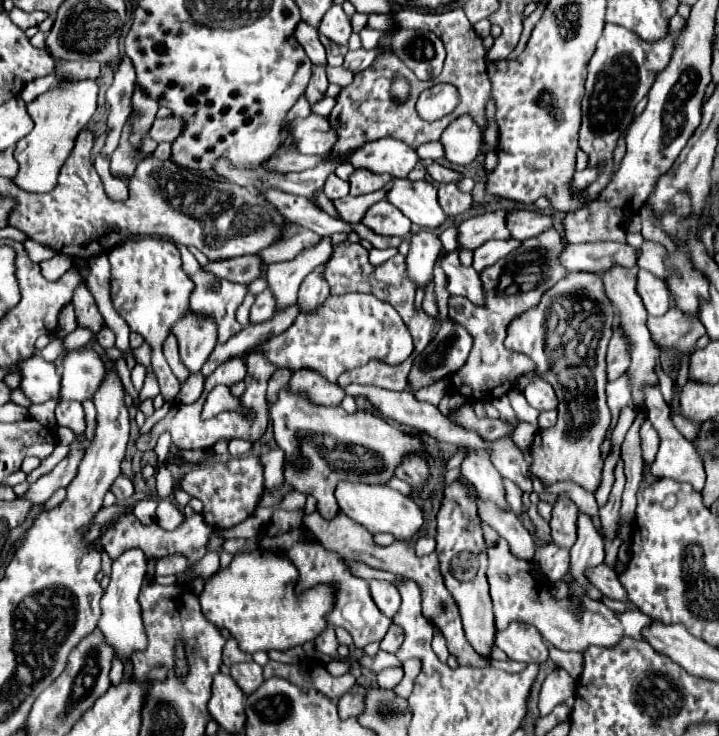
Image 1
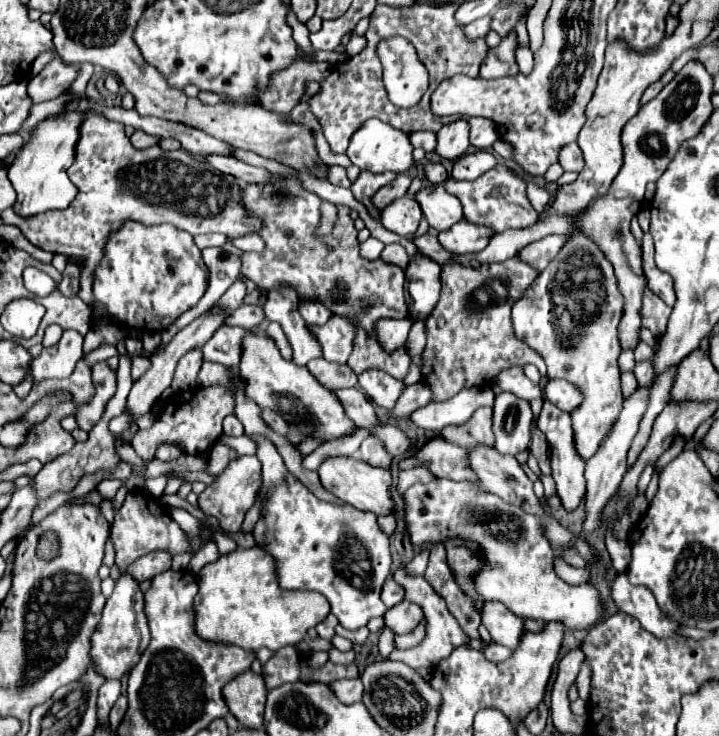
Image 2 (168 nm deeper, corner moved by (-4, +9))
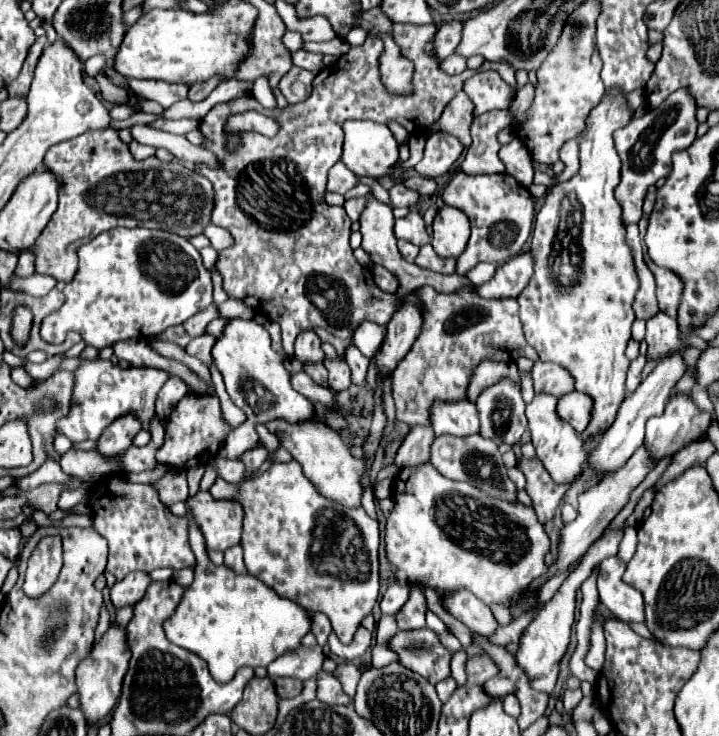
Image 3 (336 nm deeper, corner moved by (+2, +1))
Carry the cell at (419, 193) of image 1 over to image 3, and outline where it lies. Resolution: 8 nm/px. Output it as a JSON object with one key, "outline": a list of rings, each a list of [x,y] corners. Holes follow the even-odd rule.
{"outline":[[[442,206],[432,228],[432,246],[438,256],[458,258],[466,250],[470,238],[470,222],[464,212]]]}

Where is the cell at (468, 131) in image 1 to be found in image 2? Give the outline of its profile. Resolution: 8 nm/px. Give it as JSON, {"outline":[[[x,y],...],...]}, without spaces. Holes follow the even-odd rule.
{"outline":[[[462,118],[462,120],[454,120],[450,124],[444,124],[440,130],[438,130],[438,146],[436,146],[436,152],[442,156],[442,158],[448,158],[448,160],[456,160],[460,156],[464,156],[470,148],[470,142],[468,142],[468,122]]]}

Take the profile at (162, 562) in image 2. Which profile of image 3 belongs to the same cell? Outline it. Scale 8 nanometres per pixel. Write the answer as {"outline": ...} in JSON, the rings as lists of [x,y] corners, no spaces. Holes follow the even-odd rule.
{"outline":[[[132,572],[124,580],[116,582],[110,588],[110,602],[114,608],[124,608],[124,606],[134,606],[142,596],[144,590],[150,584],[150,576],[144,572]]]}

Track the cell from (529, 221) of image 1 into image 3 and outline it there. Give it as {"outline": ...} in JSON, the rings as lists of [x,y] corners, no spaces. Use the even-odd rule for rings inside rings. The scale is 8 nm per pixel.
{"outline":[[[456,172],[456,176],[444,188],[442,200],[444,204],[462,210],[472,224],[468,250],[456,260],[456,274],[460,276],[466,276],[468,270],[478,262],[492,262],[496,266],[502,266],[510,258],[518,256],[530,238],[534,220],[532,196],[508,174],[470,176],[464,172]]]}

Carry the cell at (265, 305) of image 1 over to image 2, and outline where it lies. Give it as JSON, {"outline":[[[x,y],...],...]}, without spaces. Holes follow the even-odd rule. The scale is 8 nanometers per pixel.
{"outline":[[[242,304],[226,320],[226,324],[230,324],[230,326],[242,326],[242,328],[254,328],[254,326],[258,326],[262,322],[264,322],[264,310],[262,310],[262,306],[250,306],[250,304]]]}

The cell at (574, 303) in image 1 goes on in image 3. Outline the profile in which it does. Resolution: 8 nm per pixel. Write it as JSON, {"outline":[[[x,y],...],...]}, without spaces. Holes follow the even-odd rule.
{"outline":[[[614,88],[602,98],[602,102],[590,112],[586,130],[580,138],[580,170],[568,182],[552,186],[546,194],[544,206],[534,220],[530,254],[534,258],[534,276],[528,286],[516,298],[520,304],[520,320],[524,324],[524,336],[528,344],[538,352],[540,360],[562,364],[574,378],[576,390],[592,396],[594,410],[588,430],[582,440],[594,434],[602,434],[616,418],[616,410],[626,396],[626,372],[630,360],[624,350],[630,340],[630,328],[636,320],[632,302],[638,292],[640,280],[636,276],[632,248],[626,242],[626,226],[622,222],[622,208],[614,198],[614,188],[620,182],[620,156],[614,148],[614,130],[622,128],[632,118],[626,96]]]}

